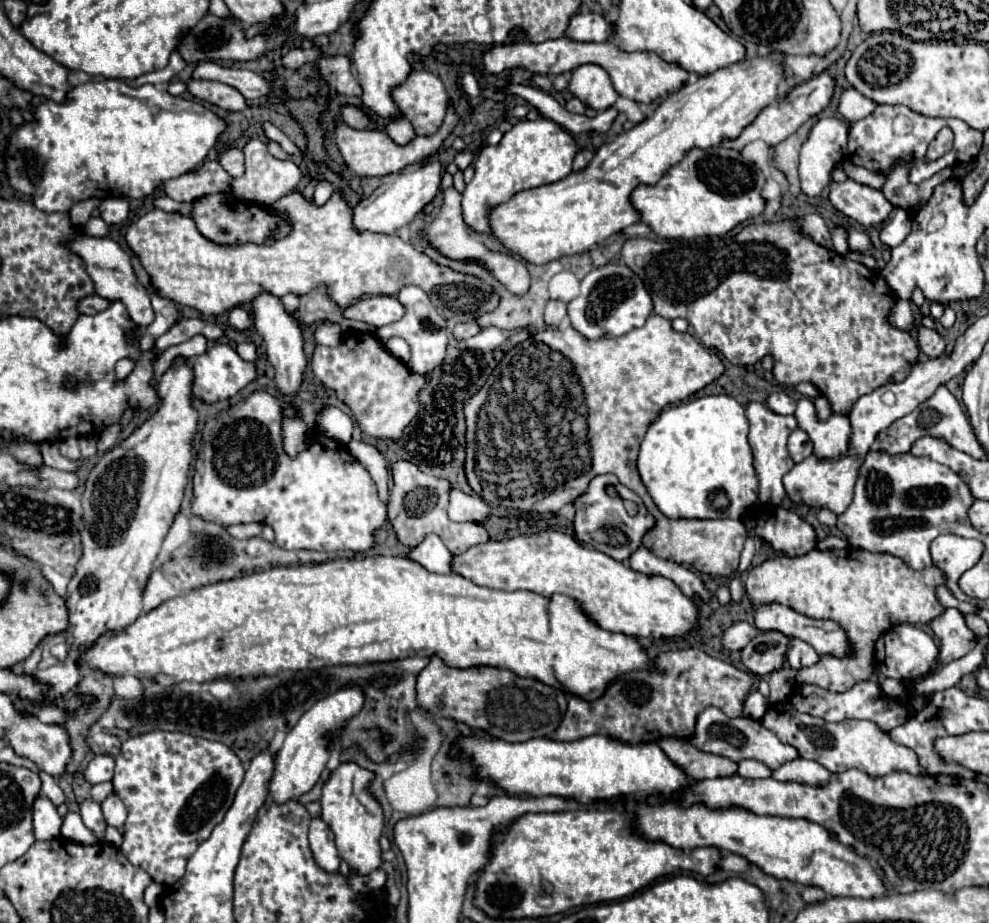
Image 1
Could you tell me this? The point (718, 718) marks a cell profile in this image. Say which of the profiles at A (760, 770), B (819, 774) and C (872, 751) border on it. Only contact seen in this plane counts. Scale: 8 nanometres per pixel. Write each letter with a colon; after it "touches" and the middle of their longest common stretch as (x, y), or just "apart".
A: touches (758, 761)
B: touches (784, 763)
C: touches (780, 739)

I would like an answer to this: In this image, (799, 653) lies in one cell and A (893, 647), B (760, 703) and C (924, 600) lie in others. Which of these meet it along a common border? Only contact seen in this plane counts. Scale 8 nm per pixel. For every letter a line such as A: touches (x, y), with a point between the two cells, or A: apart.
A: apart
B: apart
C: touches (804, 666)

